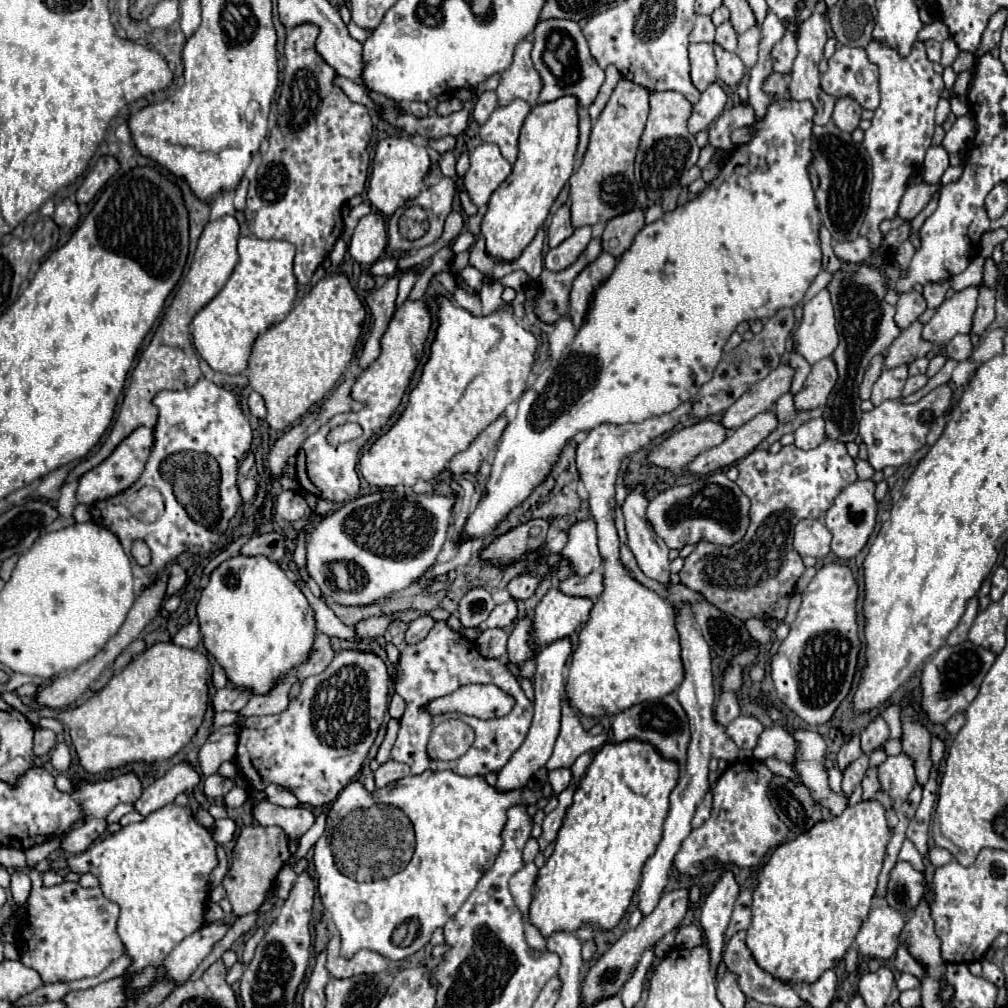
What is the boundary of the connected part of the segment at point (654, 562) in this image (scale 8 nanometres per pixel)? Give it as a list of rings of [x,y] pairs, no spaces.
[[[637,486],[625,498],[623,516],[627,530],[627,546],[631,548],[637,566],[647,578],[657,580],[661,584],[669,584],[669,548],[655,534],[651,522],[647,520],[647,504],[649,502],[643,496],[643,486]]]

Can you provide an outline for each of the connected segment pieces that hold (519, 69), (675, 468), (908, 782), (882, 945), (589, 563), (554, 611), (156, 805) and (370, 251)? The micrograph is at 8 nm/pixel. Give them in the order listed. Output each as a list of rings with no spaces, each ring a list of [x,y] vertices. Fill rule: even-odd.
[[[521,40],[517,44],[513,64],[501,74],[501,82],[495,90],[499,106],[507,106],[517,98],[527,100],[529,104],[537,102],[543,82],[531,60],[531,48],[533,44],[529,40]]]
[[[701,420],[693,426],[673,432],[667,440],[655,446],[647,460],[651,466],[661,466],[671,472],[681,472],[697,454],[719,446],[727,438],[727,428],[713,420]]]
[[[907,754],[887,756],[887,760],[879,766],[879,782],[889,794],[893,810],[899,810],[915,786],[915,770],[911,768]]]
[[[873,897],[869,918],[863,922],[857,934],[859,952],[865,958],[887,960],[897,952],[899,934],[905,926],[905,918],[899,910],[887,906],[883,899]]]
[[[583,520],[569,530],[569,542],[565,545],[561,556],[569,562],[573,574],[587,576],[601,568],[601,556],[597,550],[597,532],[595,522]]]
[[[553,586],[537,604],[531,616],[531,640],[535,656],[551,642],[573,634],[583,624],[583,620],[587,620],[591,604],[591,600],[563,596],[563,592],[559,592],[559,588]]]
[[[181,762],[173,766],[163,778],[155,780],[149,788],[143,790],[139,800],[135,802],[135,810],[141,816],[147,816],[175,800],[177,794],[185,790],[193,790],[199,784],[199,774],[189,762]]]
[[[371,212],[359,220],[349,242],[349,254],[357,264],[371,266],[383,254],[385,244],[387,244],[385,216]]]

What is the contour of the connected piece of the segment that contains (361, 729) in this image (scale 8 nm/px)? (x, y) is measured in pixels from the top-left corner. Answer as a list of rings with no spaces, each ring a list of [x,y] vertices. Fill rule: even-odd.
[[[341,650],[325,672],[309,676],[297,700],[277,716],[245,718],[237,742],[237,770],[249,782],[251,792],[263,792],[269,784],[287,784],[303,806],[323,808],[337,798],[337,794],[357,778],[363,762],[381,730],[389,706],[389,674],[385,662],[373,652]]]

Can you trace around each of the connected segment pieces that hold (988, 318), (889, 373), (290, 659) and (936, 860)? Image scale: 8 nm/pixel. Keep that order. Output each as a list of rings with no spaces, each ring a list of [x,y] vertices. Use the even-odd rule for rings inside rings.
[[[979,284],[979,298],[977,298],[977,312],[973,318],[973,334],[981,336],[987,332],[991,322],[995,320],[995,288],[987,288]]]
[[[899,366],[893,370],[885,368],[873,386],[873,394],[871,394],[873,406],[879,406],[885,400],[901,398],[901,390],[905,386],[905,380],[907,380],[907,366]]]
[[[233,556],[223,562],[209,578],[207,588],[197,604],[197,618],[201,626],[203,646],[225,670],[227,680],[241,690],[251,690],[251,694],[269,694],[279,678],[295,670],[299,664],[307,662],[313,652],[315,642],[315,612],[309,606],[303,592],[285,576],[285,572],[271,564],[265,556]]]
[[[931,848],[929,850],[929,860],[931,860],[931,864],[937,868],[937,866],[943,866],[943,864],[947,864],[947,862],[951,862],[953,860],[953,856],[947,852],[947,850],[943,850],[943,848]]]

